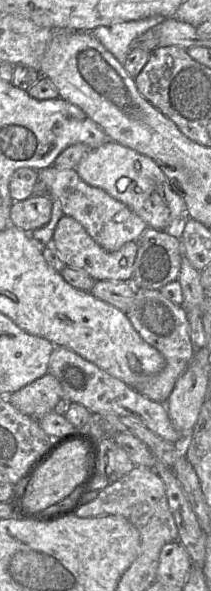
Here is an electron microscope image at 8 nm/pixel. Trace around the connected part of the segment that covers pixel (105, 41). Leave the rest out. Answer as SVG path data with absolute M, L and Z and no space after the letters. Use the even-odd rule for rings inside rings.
M154 16L136 21L98 26L91 33L123 64L130 51L131 42L165 19L161 16Z

